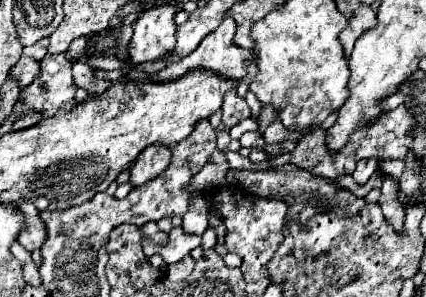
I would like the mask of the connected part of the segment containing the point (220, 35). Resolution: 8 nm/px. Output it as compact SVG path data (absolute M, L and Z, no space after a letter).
M224 18L222 24L210 32L202 42L200 46L186 58L182 58L180 62L176 64L170 64L166 68L162 68L160 72L154 72L154 74L146 74L146 72L140 72L134 68L134 64L130 64L128 60L118 60L118 58L103 58L103 57L88 57L86 63L96 69L103 69L106 71L112 70L128 70L128 76L130 80L150 80L150 82L166 82L166 80L176 80L176 78L182 78L184 74L188 74L190 70L194 68L202 68L202 70L208 70L212 74L218 74L218 76L224 76L228 80L242 80L246 76L246 60L254 62L254 54L252 50L244 50L244 48L238 48L234 42L232 42L232 36L236 32L236 24L232 18Z

